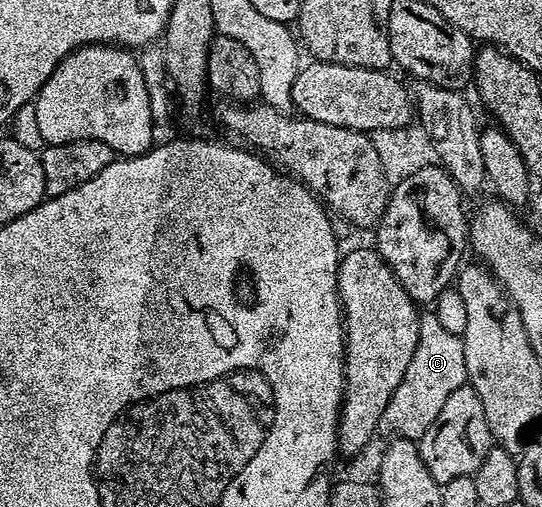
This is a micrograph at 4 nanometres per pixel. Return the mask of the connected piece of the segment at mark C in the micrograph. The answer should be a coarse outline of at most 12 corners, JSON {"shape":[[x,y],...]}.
{"shape":[[432,312],[379,431],[418,441],[466,383],[461,337]]}

